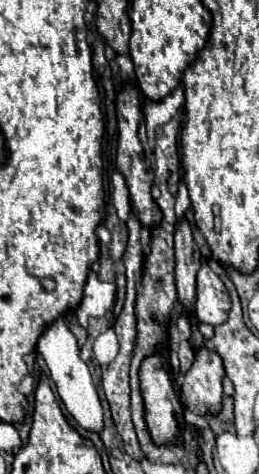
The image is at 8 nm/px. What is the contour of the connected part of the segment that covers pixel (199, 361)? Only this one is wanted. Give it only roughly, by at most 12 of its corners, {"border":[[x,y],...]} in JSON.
{"border":[[208,347],[182,375],[182,399],[196,415],[218,413],[224,367]]}

